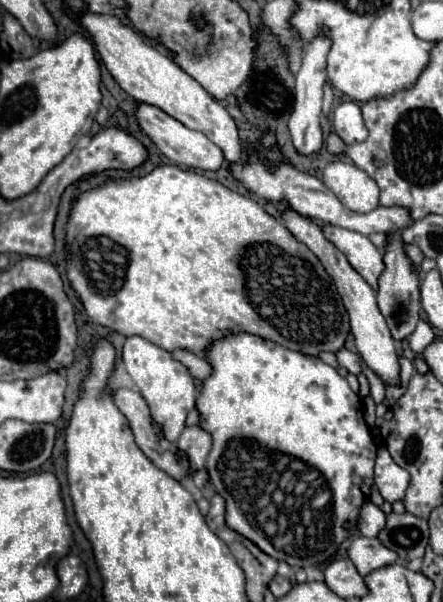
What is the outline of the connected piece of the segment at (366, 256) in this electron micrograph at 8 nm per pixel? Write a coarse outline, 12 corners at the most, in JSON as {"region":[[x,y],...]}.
{"region":[[335,225],[323,233],[377,291],[383,255],[369,237]]}

